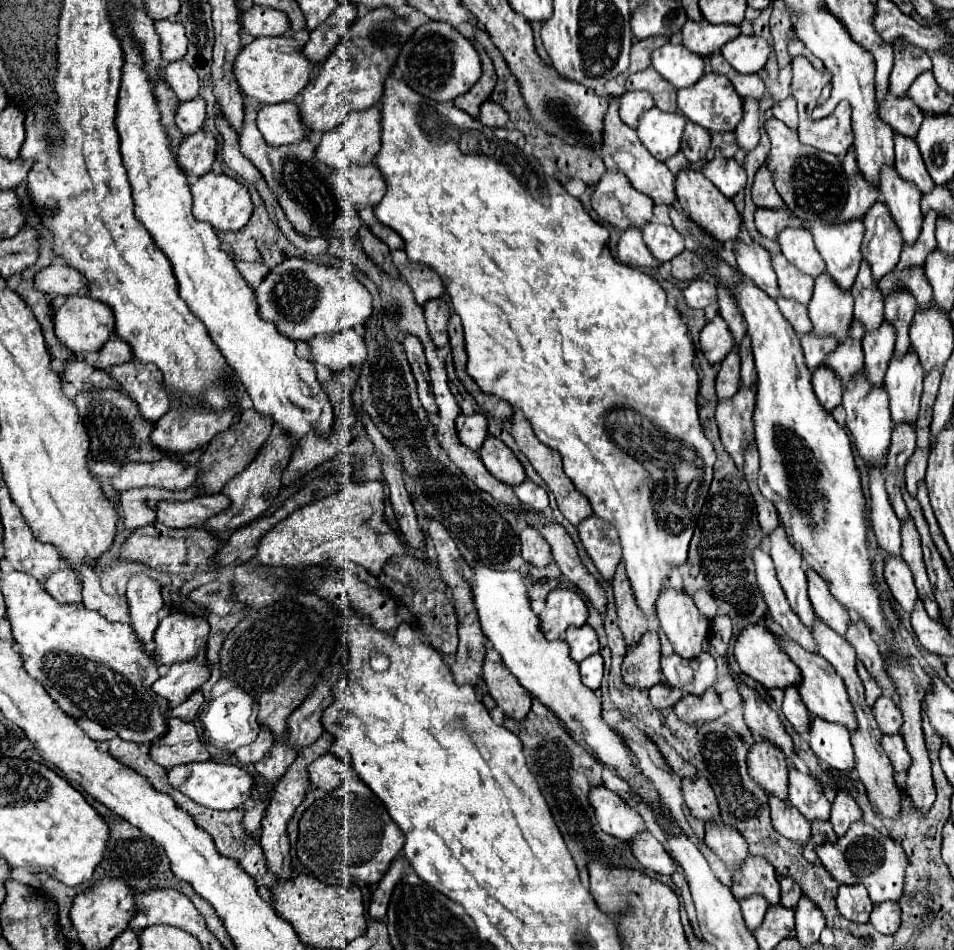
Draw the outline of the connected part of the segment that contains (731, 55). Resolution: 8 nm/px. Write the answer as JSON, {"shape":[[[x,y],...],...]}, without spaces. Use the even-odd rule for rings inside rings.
{"shape":[[[739,35],[733,41],[729,41],[727,45],[723,45],[721,55],[735,71],[739,71],[743,75],[747,75],[747,73],[751,75],[751,73],[759,73],[765,67],[769,51],[771,49],[765,39]]]}

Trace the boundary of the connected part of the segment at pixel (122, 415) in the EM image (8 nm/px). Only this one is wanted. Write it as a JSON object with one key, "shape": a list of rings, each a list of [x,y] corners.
{"shape":[[[69,361],[65,365],[63,379],[71,381],[77,389],[81,389],[75,397],[75,407],[85,421],[89,441],[91,441],[89,457],[93,461],[109,461],[109,463],[123,465],[123,463],[149,463],[149,461],[165,457],[165,453],[159,453],[159,449],[151,445],[149,435],[153,431],[153,425],[149,421],[143,421],[143,417],[139,417],[135,403],[117,391],[115,381],[111,381],[107,371],[93,369],[85,361],[81,363]]]}

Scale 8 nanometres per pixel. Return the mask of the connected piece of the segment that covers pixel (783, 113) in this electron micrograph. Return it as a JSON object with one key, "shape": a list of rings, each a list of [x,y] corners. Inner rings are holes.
{"shape":[[[787,97],[783,101],[777,101],[771,111],[773,111],[775,119],[783,121],[791,129],[797,129],[797,101],[795,101],[795,97]]]}

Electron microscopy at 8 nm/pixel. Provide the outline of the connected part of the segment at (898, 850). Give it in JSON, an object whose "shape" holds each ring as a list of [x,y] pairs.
{"shape":[[[863,821],[851,825],[849,833],[845,833],[835,845],[823,845],[823,849],[819,849],[819,859],[839,883],[863,883],[875,905],[883,901],[897,903],[903,895],[905,869],[909,865],[909,859],[899,843],[895,843],[891,837],[883,837],[873,825],[867,825]]]}

